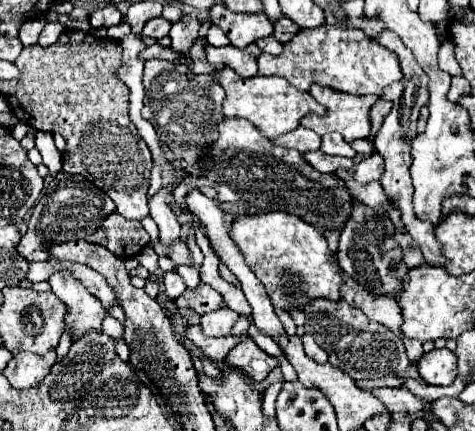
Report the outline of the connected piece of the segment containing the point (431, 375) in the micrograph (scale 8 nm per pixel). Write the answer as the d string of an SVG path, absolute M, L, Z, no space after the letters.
M447 348L431 350L421 356L417 368L427 384L451 384L457 378L457 354Z

